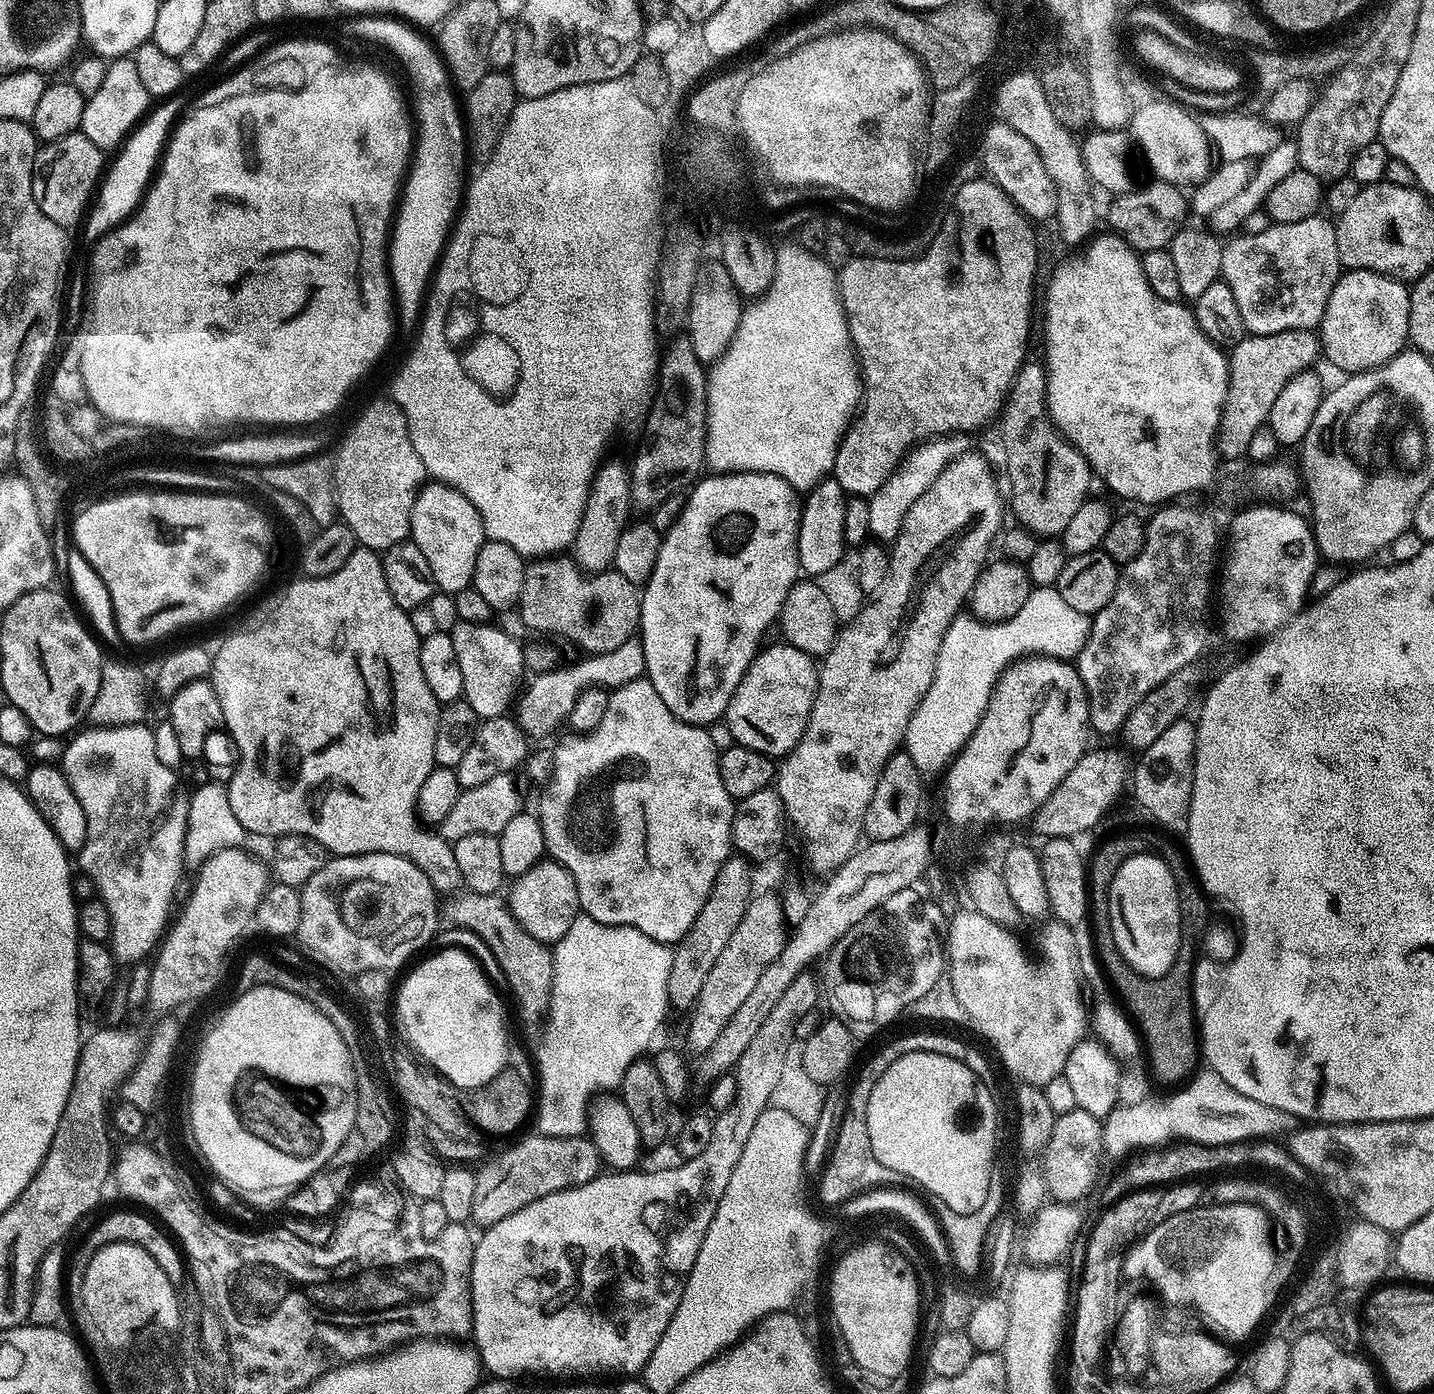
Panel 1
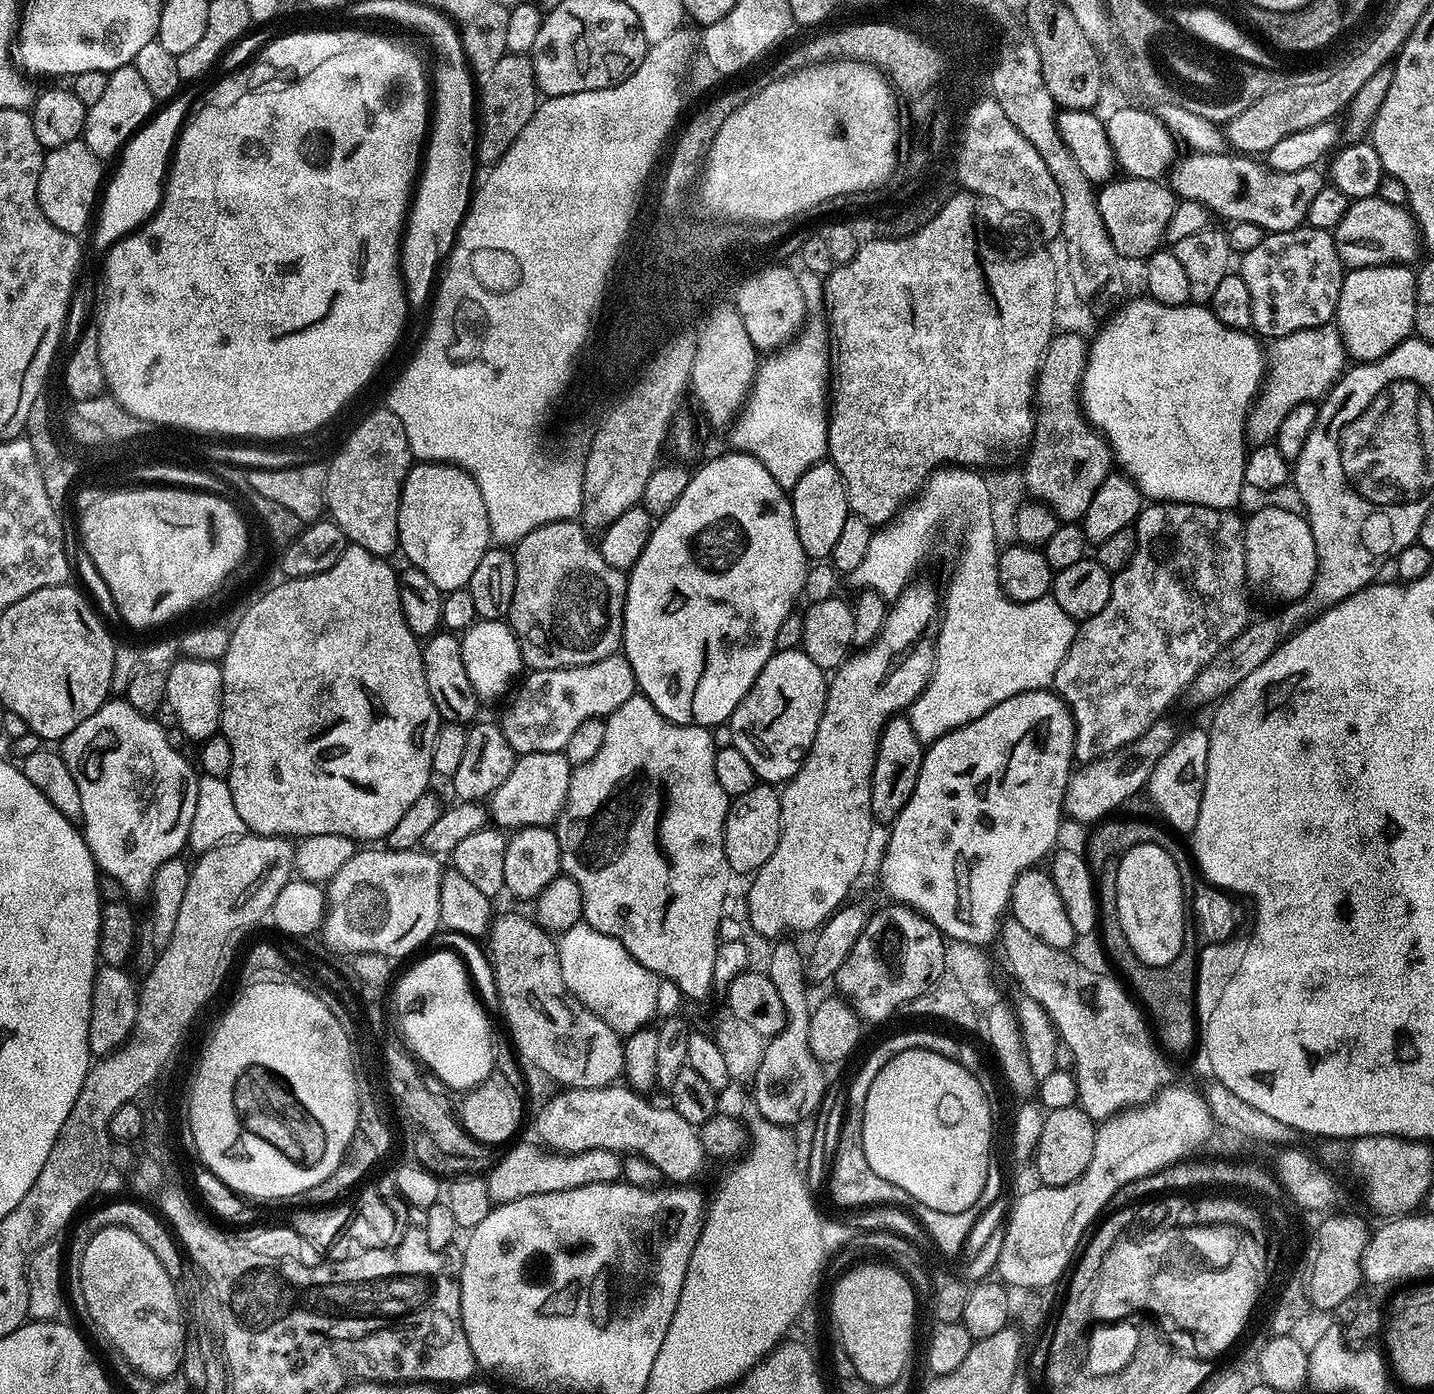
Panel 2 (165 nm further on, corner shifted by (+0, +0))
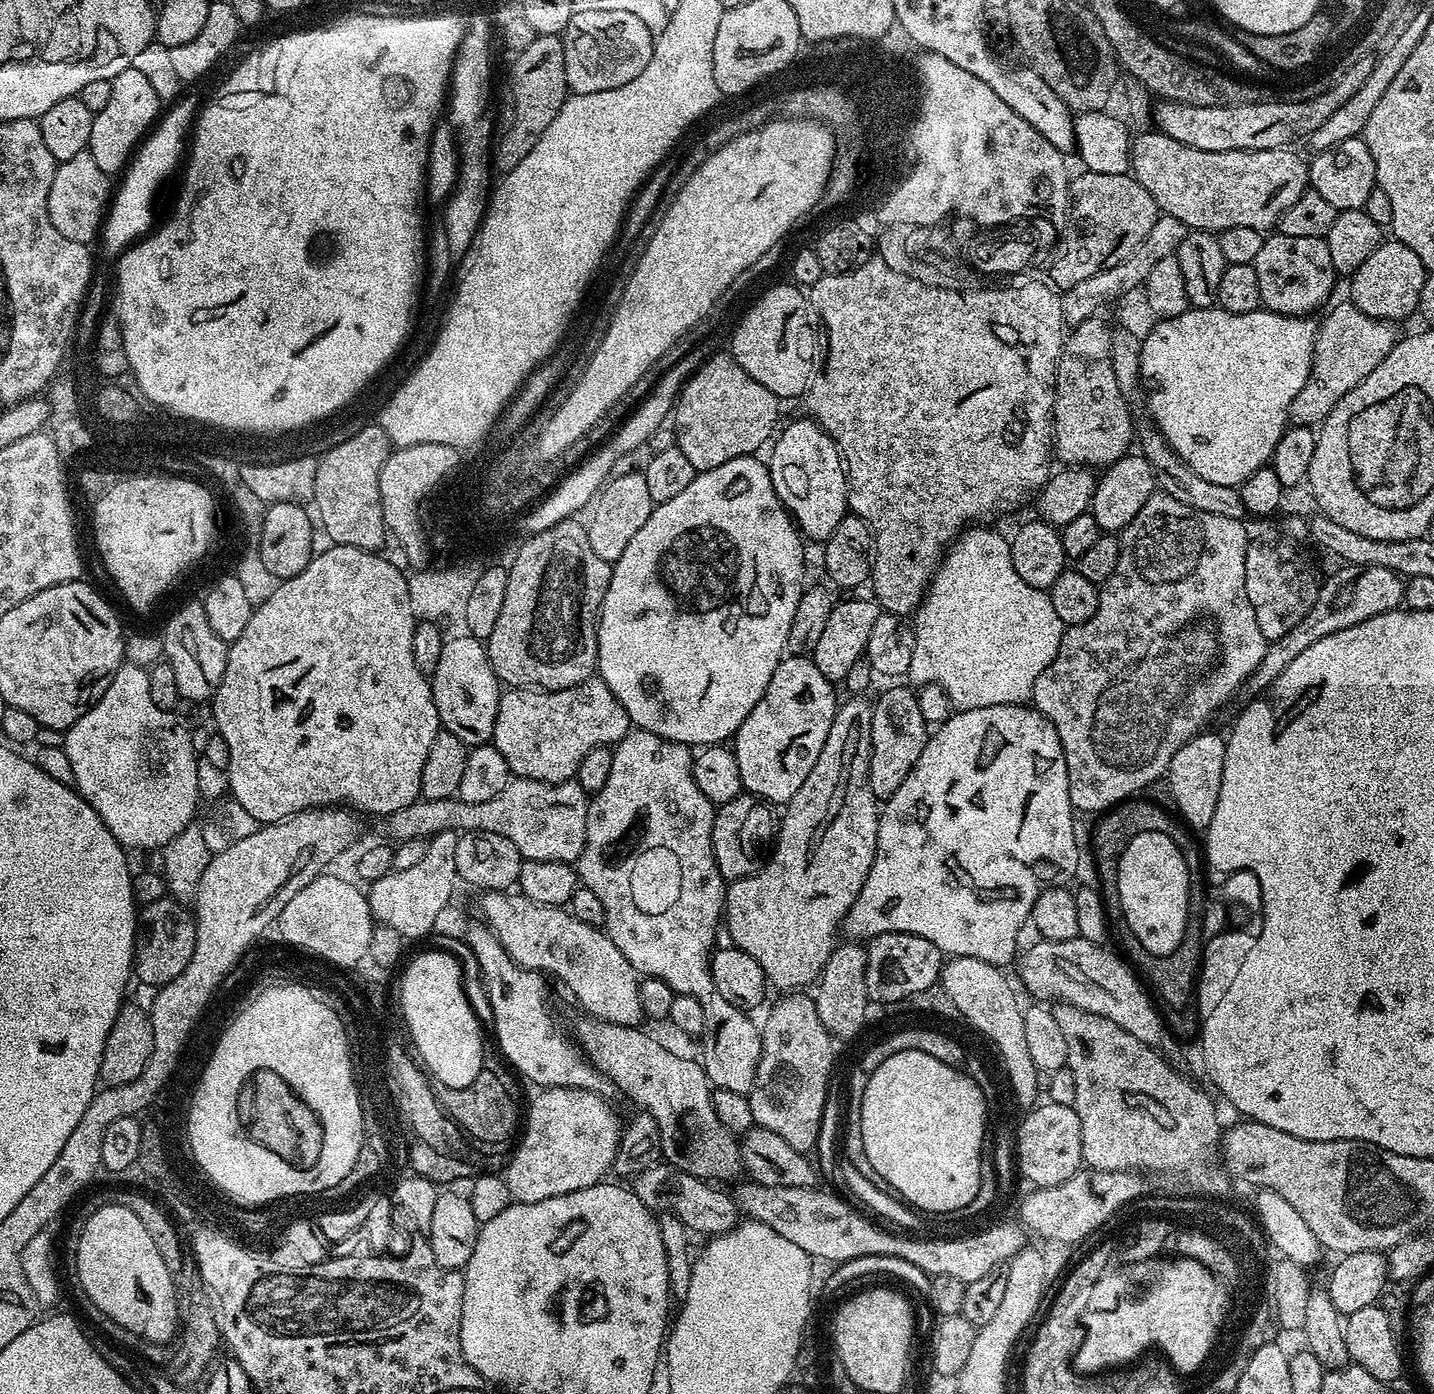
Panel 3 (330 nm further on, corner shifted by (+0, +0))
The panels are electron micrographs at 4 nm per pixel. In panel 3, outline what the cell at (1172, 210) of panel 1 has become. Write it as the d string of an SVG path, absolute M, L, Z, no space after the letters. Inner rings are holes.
M1081 171L1081 176L1071 181L1070 199L1068 202L1068 215L1066 217L1067 227L1059 233L1059 256L1056 259L1054 269L1054 284L1057 289L1067 290L1078 286L1086 278L1122 262L1150 234L1150 226L1154 226L1158 215L1158 209L1154 198L1136 181L1135 176L1128 172L1122 174L1098 174L1097 172Z

